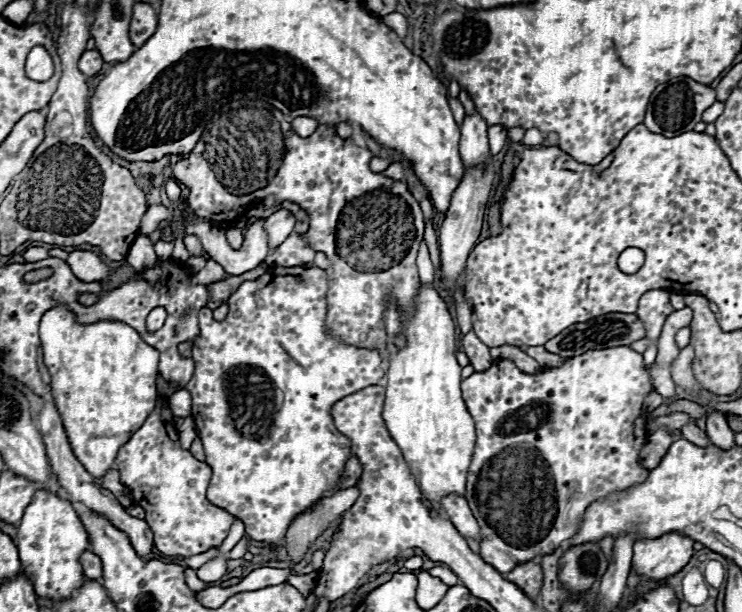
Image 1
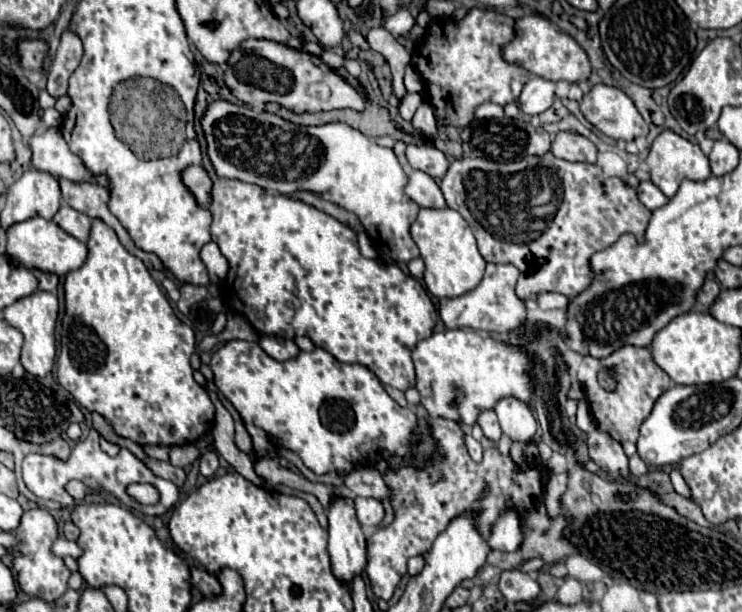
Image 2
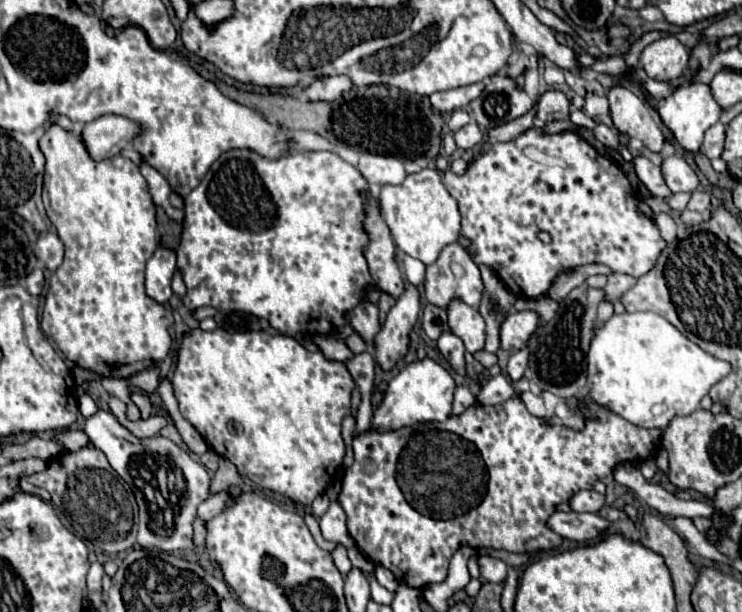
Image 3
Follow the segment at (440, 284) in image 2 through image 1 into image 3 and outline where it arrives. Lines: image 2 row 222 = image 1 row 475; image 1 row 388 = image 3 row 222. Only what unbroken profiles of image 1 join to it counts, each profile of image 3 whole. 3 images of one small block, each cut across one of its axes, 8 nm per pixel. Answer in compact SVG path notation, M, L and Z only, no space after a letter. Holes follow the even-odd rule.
M424 168L418 174L408 174L406 180L398 186L382 186L378 200L396 246L412 258L422 260L424 264L432 264L442 248L456 242L460 236L458 202L444 188L436 170Z

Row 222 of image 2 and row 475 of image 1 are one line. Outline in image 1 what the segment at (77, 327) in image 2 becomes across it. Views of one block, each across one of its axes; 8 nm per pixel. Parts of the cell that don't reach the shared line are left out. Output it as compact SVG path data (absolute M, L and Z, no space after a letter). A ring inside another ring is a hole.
M56 306L42 316L40 340L68 442L84 468L94 478L104 478L120 446L156 406L158 350L148 346L128 324L78 324L64 306Z

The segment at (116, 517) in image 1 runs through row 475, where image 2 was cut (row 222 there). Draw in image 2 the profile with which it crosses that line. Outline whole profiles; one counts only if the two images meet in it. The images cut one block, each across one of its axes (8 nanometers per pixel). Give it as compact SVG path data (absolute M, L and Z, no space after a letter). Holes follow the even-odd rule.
M62 206L56 216L52 218L62 230L66 230L68 234L72 234L74 238L78 238L80 242L88 240L90 234L90 218L86 214L80 214L78 210L70 208L70 206Z

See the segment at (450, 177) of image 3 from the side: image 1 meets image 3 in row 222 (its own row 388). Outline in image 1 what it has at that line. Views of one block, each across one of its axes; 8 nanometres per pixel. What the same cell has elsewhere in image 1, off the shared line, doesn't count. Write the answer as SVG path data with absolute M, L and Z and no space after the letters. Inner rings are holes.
M630 346L588 350L588 354L570 358L564 366L546 368L540 374L526 374L520 368L516 368L516 364L512 360L496 360L488 370L474 372L466 380L462 380L462 390L464 390L464 400L466 400L468 412L472 414L472 420L476 424L476 448L474 448L470 474L468 474L468 482L466 482L466 500L474 512L474 518L480 524L480 534L482 534L480 556L486 564L496 568L500 574L512 572L518 564L524 564L538 554L540 556L552 554L564 540L572 538L576 534L580 522L568 522L568 510L578 510L578 504L580 504L580 510L584 510L588 504L604 498L606 494L610 494L614 490L616 492L626 490L628 486L636 486L636 484L644 482L644 478L648 478L648 474L650 474L650 470L646 470L640 464L640 448L644 446L646 436L648 436L646 418L642 418L642 414L644 414L642 406L644 406L644 398L650 392L654 392L654 388L652 388L650 372L644 364L642 354L636 354Z

